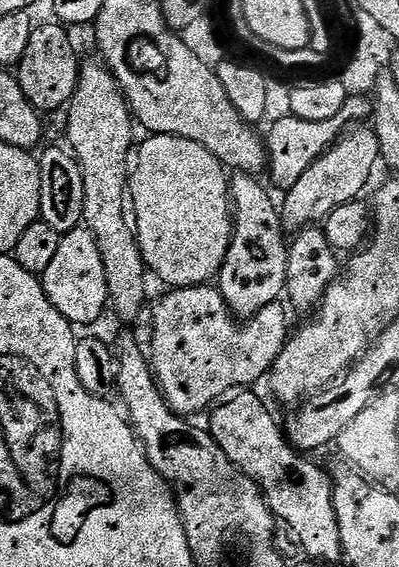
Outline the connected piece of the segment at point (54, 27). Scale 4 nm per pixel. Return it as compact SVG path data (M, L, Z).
M51 22L40 23L35 33L29 38L29 46L23 55L23 61L17 65L17 79L27 101L40 113L55 112L66 109L79 85L79 56L71 45L72 34L63 24Z

